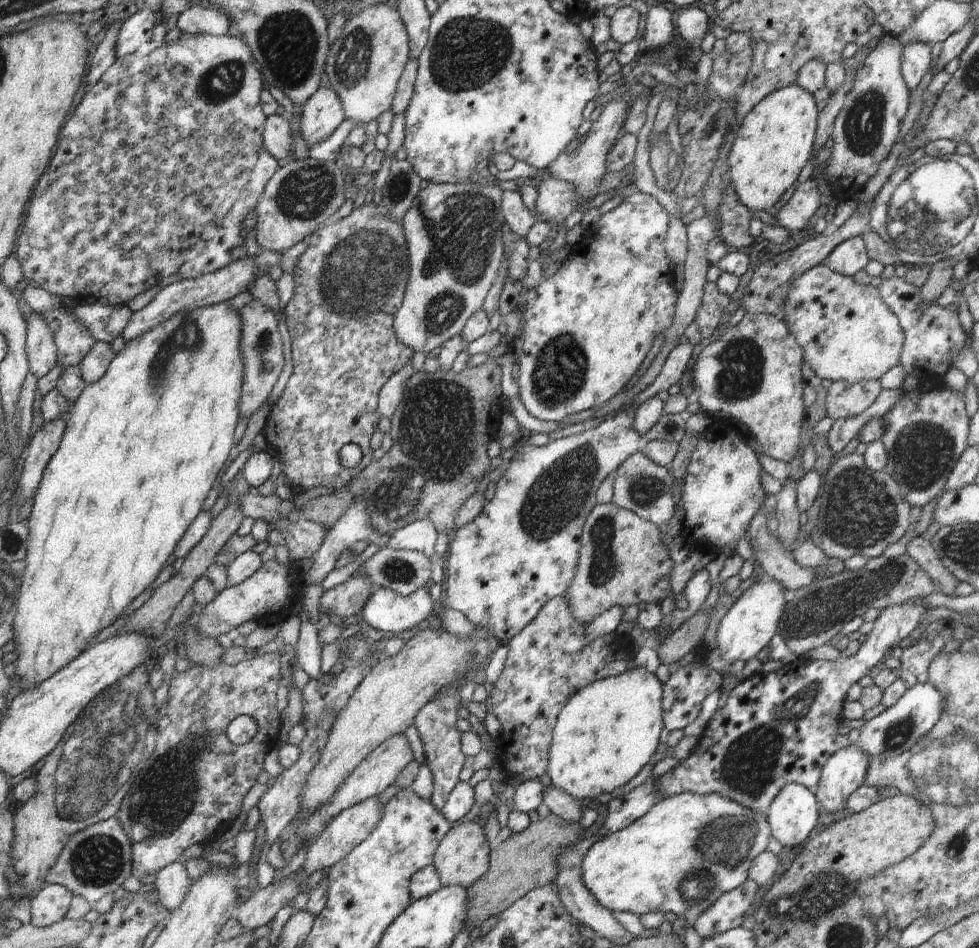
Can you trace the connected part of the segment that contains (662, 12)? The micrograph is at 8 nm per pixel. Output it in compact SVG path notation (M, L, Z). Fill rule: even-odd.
M665 5L649 8L643 37L644 50L656 51L671 44L673 35L676 34L672 24L673 15L673 9Z

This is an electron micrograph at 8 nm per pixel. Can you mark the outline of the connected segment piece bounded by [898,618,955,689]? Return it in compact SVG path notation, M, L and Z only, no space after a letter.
M949 618L932 622L922 632L922 640L903 650L898 672L900 680L904 680L908 689L929 682L928 670L932 660L943 651L946 642L954 640L954 623Z

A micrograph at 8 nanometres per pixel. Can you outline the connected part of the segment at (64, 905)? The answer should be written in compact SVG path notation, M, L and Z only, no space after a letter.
M43 885L30 902L31 924L47 928L63 920L68 913L73 893L61 885Z

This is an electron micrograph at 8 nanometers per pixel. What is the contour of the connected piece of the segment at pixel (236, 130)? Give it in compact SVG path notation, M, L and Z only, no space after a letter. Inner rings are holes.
M192 35L190 47L180 44L142 44L137 52L117 58L116 62L104 72L100 81L88 86L84 98L74 114L60 130L57 146L46 168L35 185L32 197L27 204L22 234L17 236L17 257L24 278L34 280L38 288L54 296L73 298L84 305L106 303L122 306L135 296L157 286L163 277L177 272L186 262L194 260L207 246L207 240L214 237L216 228L222 224L224 216L238 202L263 148L264 115L260 92L267 85L262 77L257 61L252 56L248 42L236 36Z

